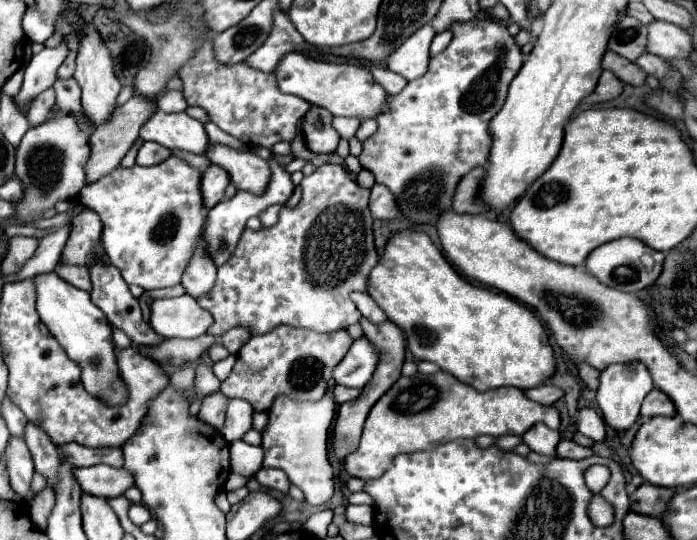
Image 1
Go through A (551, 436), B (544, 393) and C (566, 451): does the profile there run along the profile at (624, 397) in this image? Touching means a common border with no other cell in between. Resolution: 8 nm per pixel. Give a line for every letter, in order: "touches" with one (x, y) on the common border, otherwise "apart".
A: apart
B: apart
C: apart

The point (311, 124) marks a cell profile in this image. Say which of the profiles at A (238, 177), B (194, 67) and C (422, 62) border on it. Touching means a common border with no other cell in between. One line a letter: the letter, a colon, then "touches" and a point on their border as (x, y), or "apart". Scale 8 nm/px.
A: apart
B: touches (303, 116)
C: apart

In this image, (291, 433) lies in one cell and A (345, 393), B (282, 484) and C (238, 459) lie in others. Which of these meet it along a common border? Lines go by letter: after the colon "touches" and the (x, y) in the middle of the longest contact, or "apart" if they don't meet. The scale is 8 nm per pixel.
A: touches (334, 399)
B: touches (279, 469)
C: touches (263, 455)

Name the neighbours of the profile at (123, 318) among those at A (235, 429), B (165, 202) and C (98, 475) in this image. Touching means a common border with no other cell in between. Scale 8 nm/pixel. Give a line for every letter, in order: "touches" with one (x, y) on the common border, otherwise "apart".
A: apart
B: touches (117, 269)
C: apart

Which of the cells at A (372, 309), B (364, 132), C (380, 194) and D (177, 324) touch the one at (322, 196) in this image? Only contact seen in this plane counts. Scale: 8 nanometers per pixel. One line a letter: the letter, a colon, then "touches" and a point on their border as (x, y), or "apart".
A: touches (353, 300)
B: apart
C: touches (368, 203)
D: touches (207, 311)

